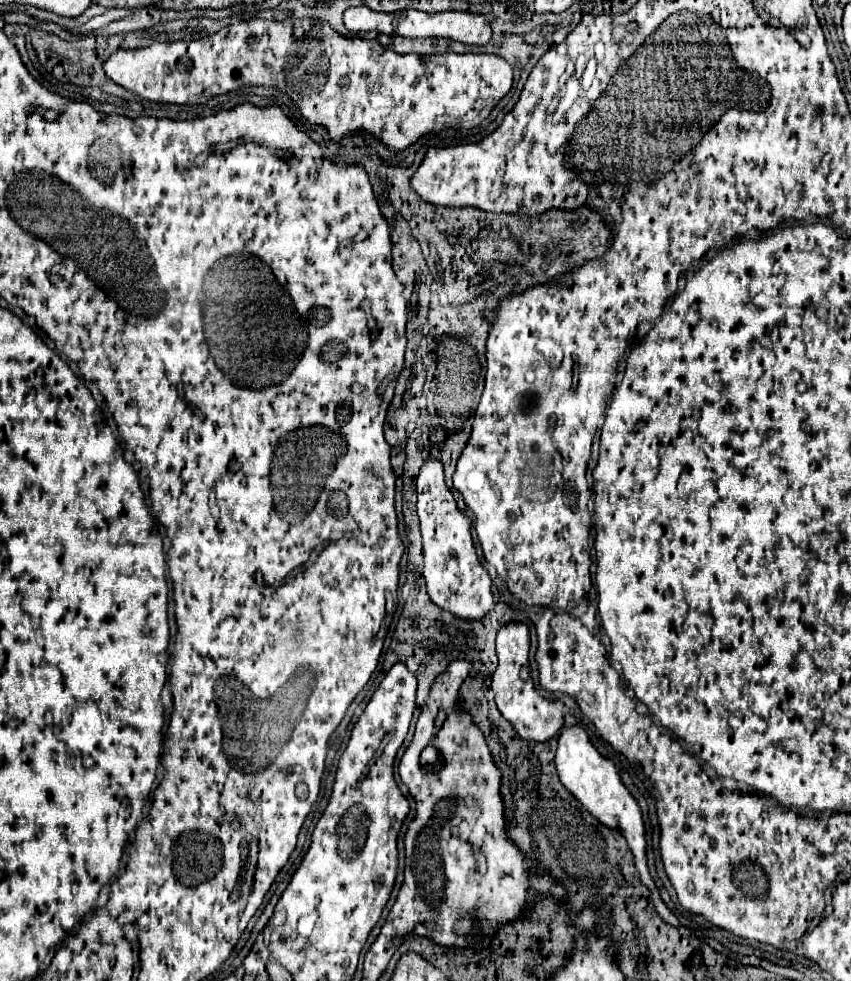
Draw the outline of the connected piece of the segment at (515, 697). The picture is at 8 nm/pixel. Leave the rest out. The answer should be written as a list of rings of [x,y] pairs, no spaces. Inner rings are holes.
[[[509,622],[497,634],[497,656],[499,666],[493,672],[493,692],[495,704],[503,718],[513,724],[515,732],[523,740],[547,742],[555,738],[563,728],[563,702],[543,698],[535,688],[525,688],[527,684],[521,680],[521,666],[529,660],[529,628],[523,622]]]

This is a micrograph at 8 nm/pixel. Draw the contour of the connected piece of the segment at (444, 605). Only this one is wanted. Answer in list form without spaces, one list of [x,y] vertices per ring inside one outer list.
[[[427,458],[421,466],[419,478],[417,478],[417,516],[421,522],[421,536],[423,536],[423,556],[425,556],[425,568],[423,576],[427,580],[427,592],[431,600],[441,608],[451,612],[457,618],[463,620],[481,620],[491,608],[493,608],[493,592],[491,592],[491,576],[481,566],[479,558],[475,556],[475,544],[469,530],[469,518],[457,508],[457,502],[451,494],[451,490],[445,484],[443,476],[443,464],[439,460]]]

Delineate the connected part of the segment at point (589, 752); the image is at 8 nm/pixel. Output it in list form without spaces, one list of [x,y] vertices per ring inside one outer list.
[[[569,726],[559,734],[559,748],[557,748],[557,756],[555,756],[555,766],[561,778],[561,784],[583,804],[583,808],[593,814],[601,824],[605,824],[607,828],[615,828],[623,834],[623,838],[629,844],[629,850],[635,858],[635,868],[641,874],[643,884],[651,890],[653,896],[653,906],[659,912],[659,916],[671,924],[671,926],[679,926],[677,918],[673,916],[673,912],[663,904],[663,900],[655,894],[657,888],[653,884],[653,880],[649,878],[647,872],[647,864],[645,864],[645,828],[643,828],[643,818],[641,818],[641,810],[639,804],[635,802],[635,798],[629,794],[629,790],[623,786],[623,782],[619,780],[619,774],[613,766],[611,760],[603,758],[597,748],[591,744],[587,732],[581,726]]]

